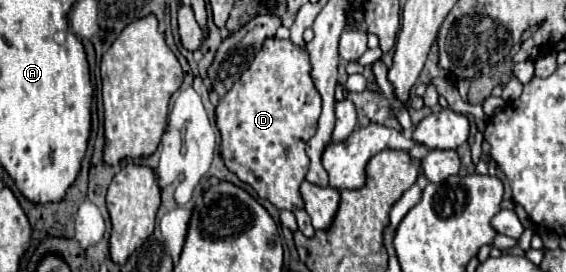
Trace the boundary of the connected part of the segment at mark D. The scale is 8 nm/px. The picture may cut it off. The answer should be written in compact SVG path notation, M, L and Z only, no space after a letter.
M268 39L260 53L256 53L250 67L242 73L240 81L220 99L216 107L216 125L222 135L222 159L226 167L238 175L240 181L254 187L254 191L268 199L278 209L296 211L304 207L300 195L300 183L308 171L308 157L304 145L312 133L316 133L316 121L320 117L320 95L312 85L308 73L308 53L292 45L288 39Z

